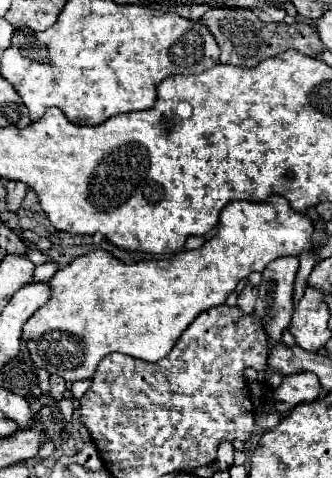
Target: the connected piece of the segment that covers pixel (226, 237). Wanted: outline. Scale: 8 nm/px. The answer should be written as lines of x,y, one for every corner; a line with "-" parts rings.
273,196
263,204
233,200
221,212
217,236
199,250
181,250
169,260
145,260
137,264
123,264
105,250
93,250
75,258
55,272
49,280
51,296
47,304
23,326
23,340
27,342
31,362
51,376
57,374
69,382
91,378
101,358
111,352
121,352
143,362
157,362
171,352
177,338
203,310
225,304
241,278
247,278
251,272
263,272
263,268
279,256
297,256
309,250
311,234
313,222
305,214
293,212
281,196

